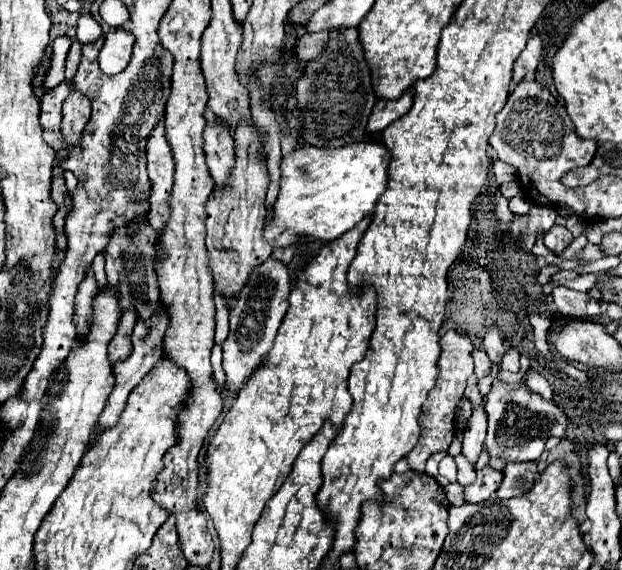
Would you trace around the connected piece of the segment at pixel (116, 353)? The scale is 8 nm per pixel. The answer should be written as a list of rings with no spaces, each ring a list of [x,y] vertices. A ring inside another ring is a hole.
[[[116,331],[114,339],[112,339],[110,345],[108,345],[108,359],[110,359],[112,363],[128,357],[128,353],[132,351],[130,335],[132,335],[132,333],[118,333],[118,331]]]

